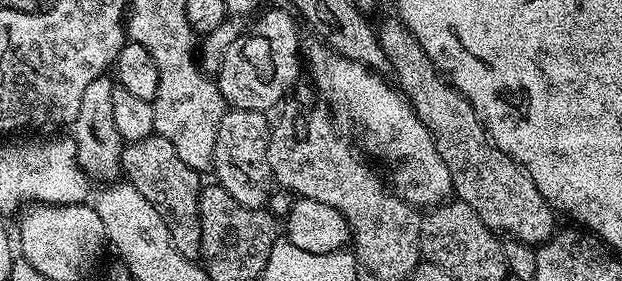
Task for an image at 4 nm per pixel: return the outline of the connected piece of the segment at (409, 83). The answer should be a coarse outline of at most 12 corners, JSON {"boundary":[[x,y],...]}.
{"boundary":[[390,17],[375,30],[453,195],[530,245],[555,212]]}

